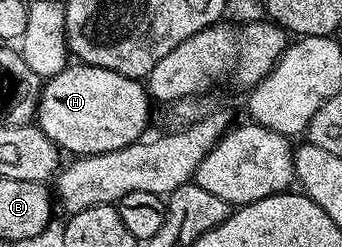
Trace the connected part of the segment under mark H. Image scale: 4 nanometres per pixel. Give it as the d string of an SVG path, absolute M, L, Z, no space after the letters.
M77 61L44 80L35 119L62 152L70 151L73 157L98 155L123 149L146 134L149 103L151 96L142 80Z

